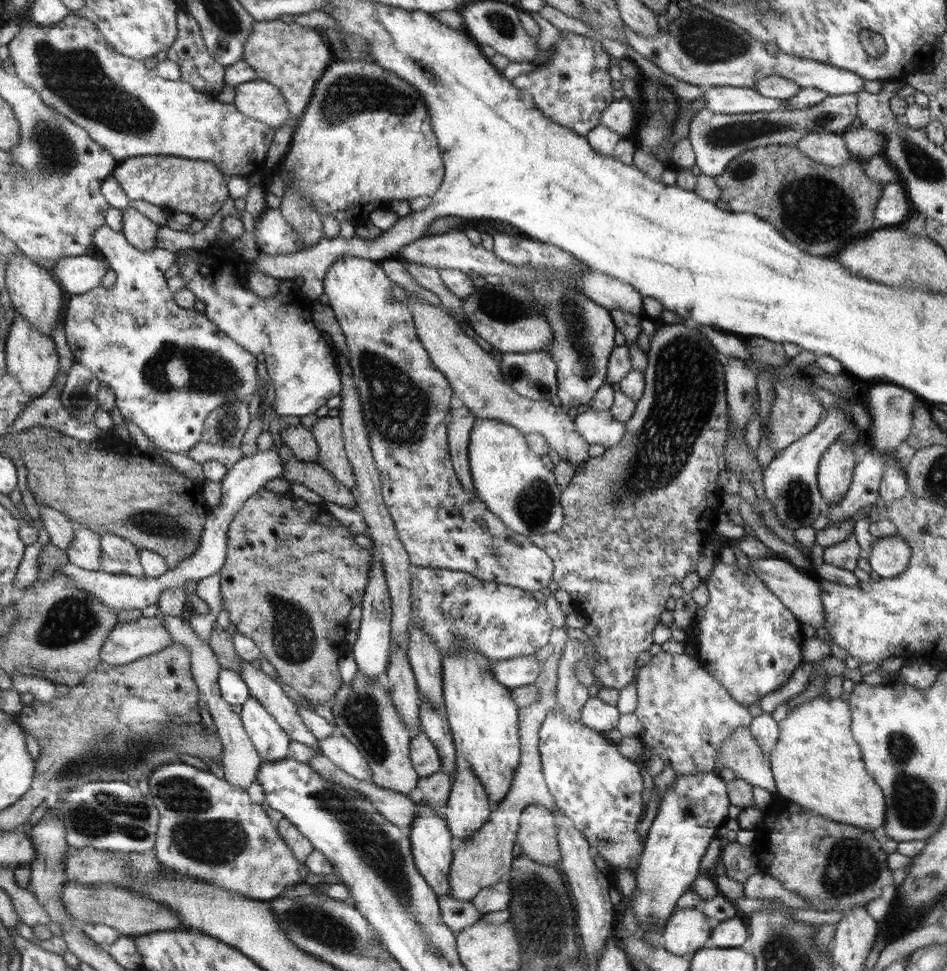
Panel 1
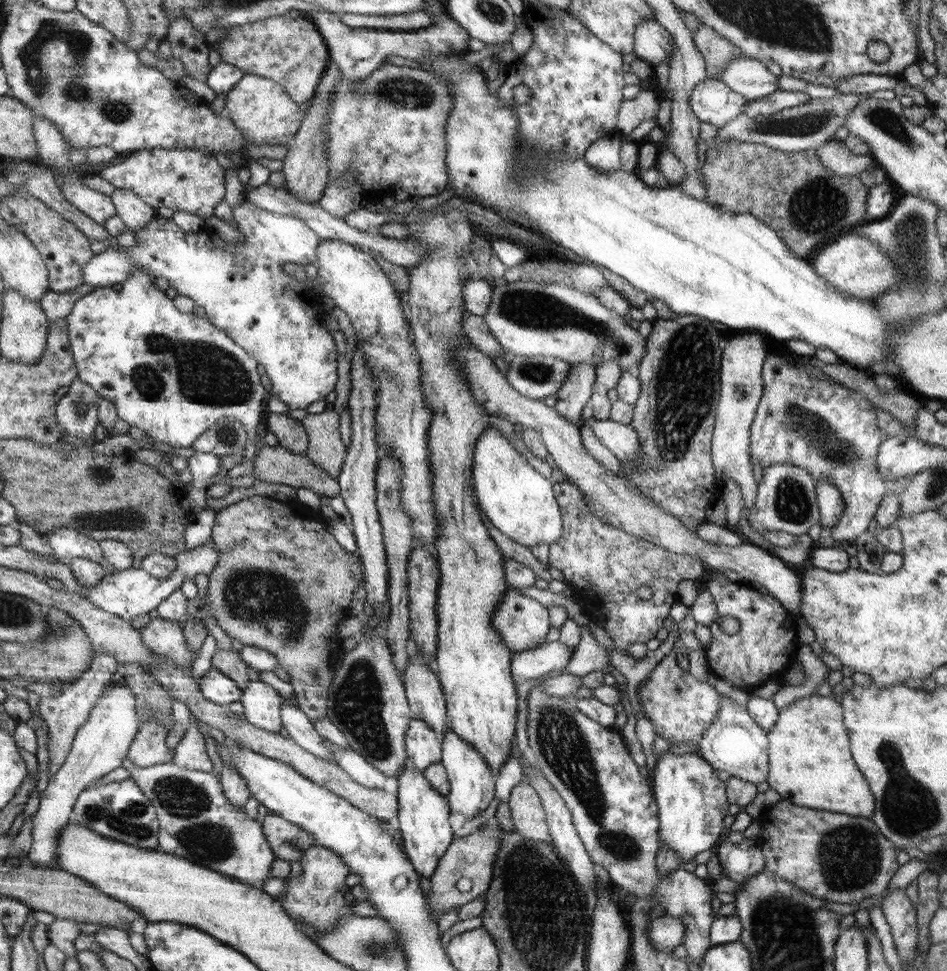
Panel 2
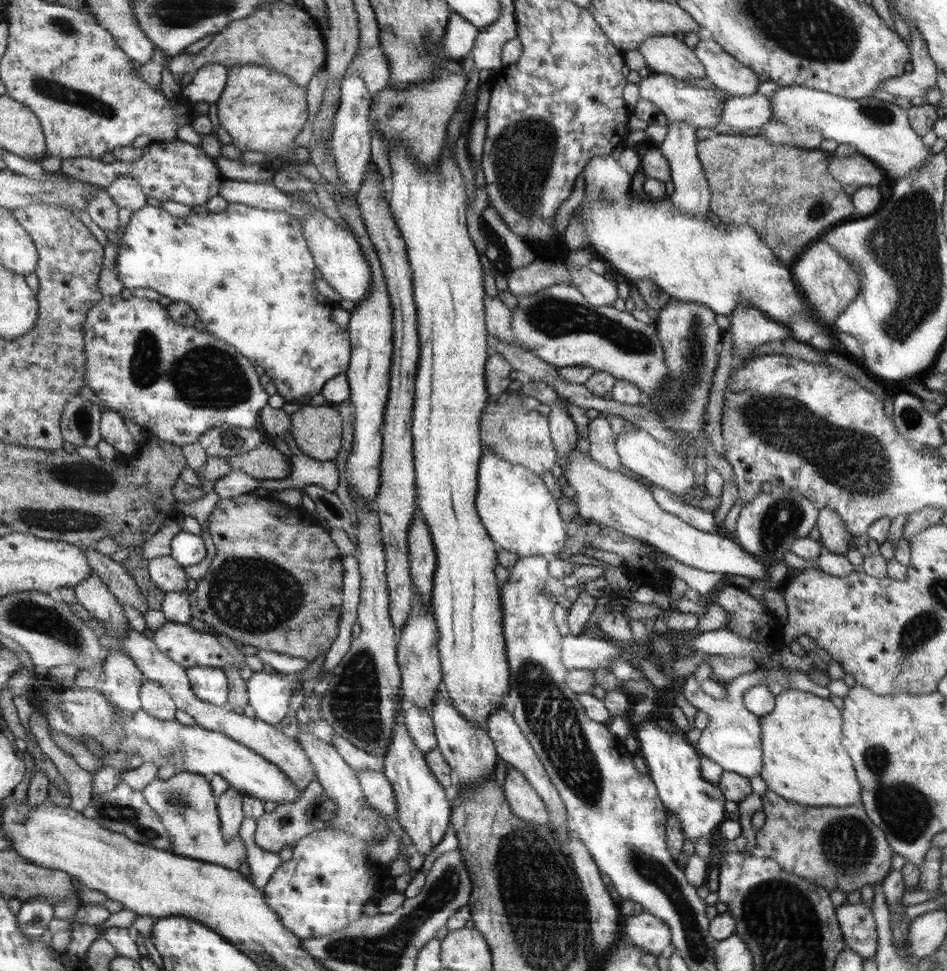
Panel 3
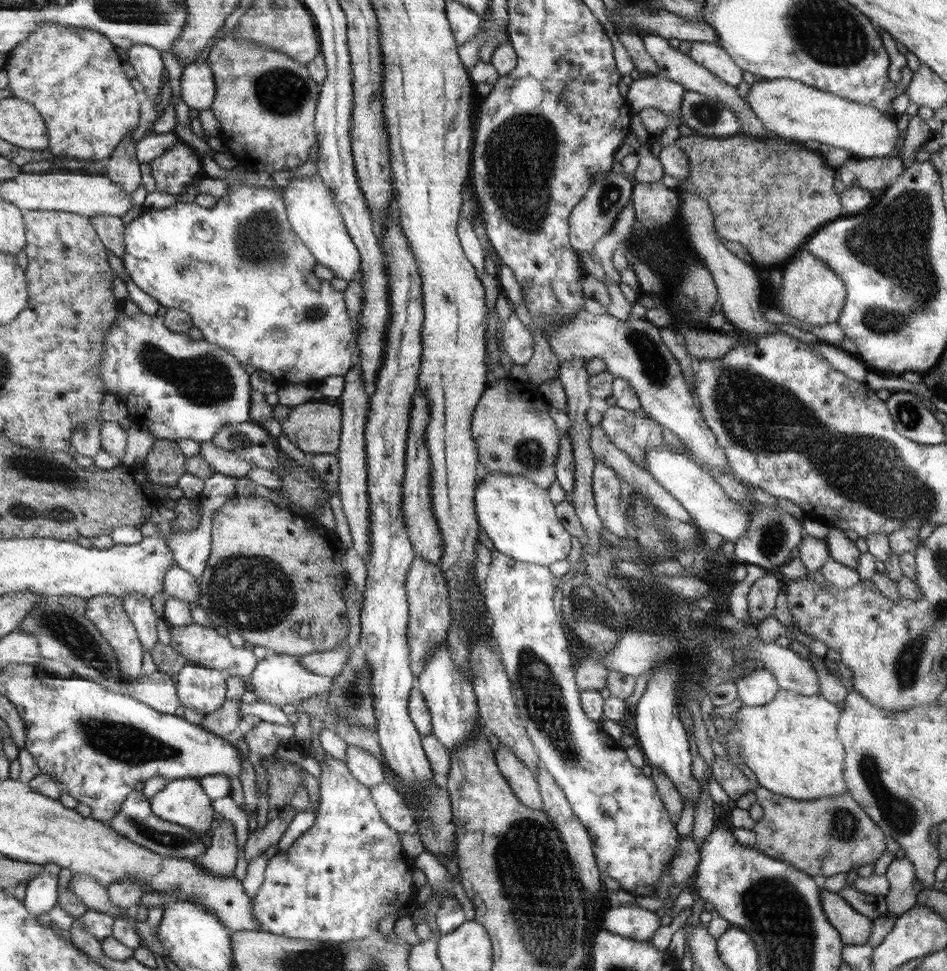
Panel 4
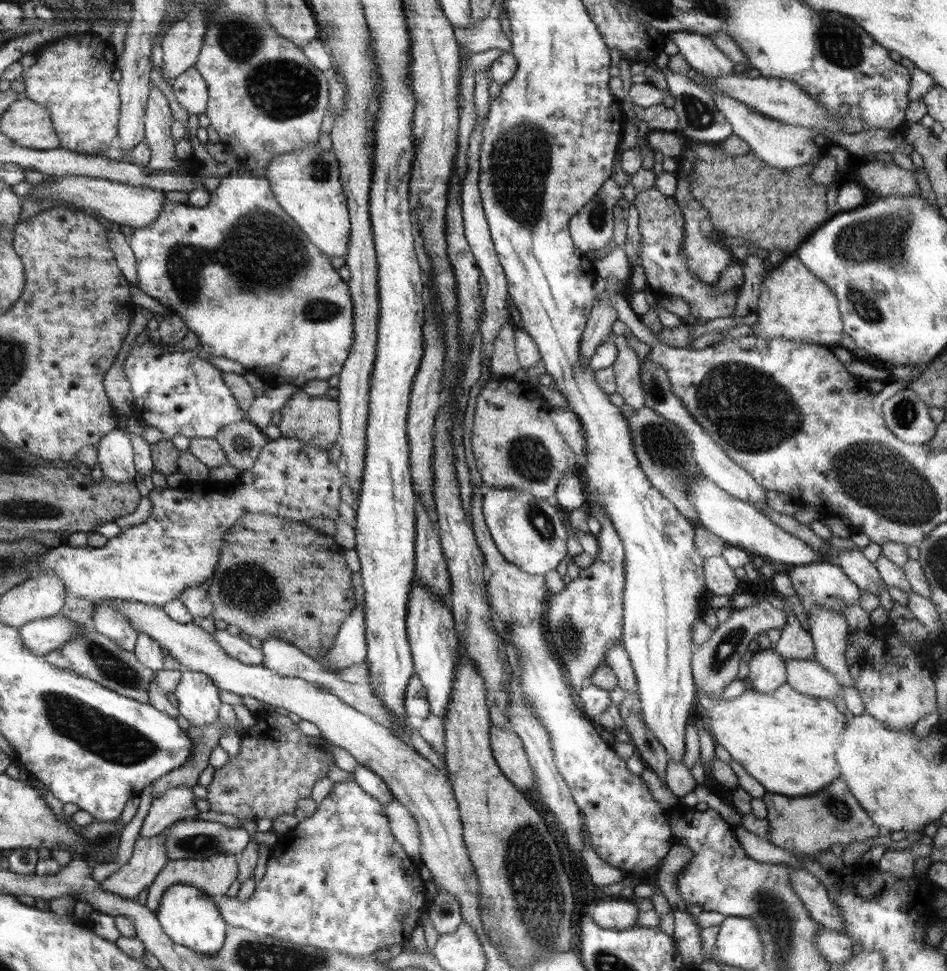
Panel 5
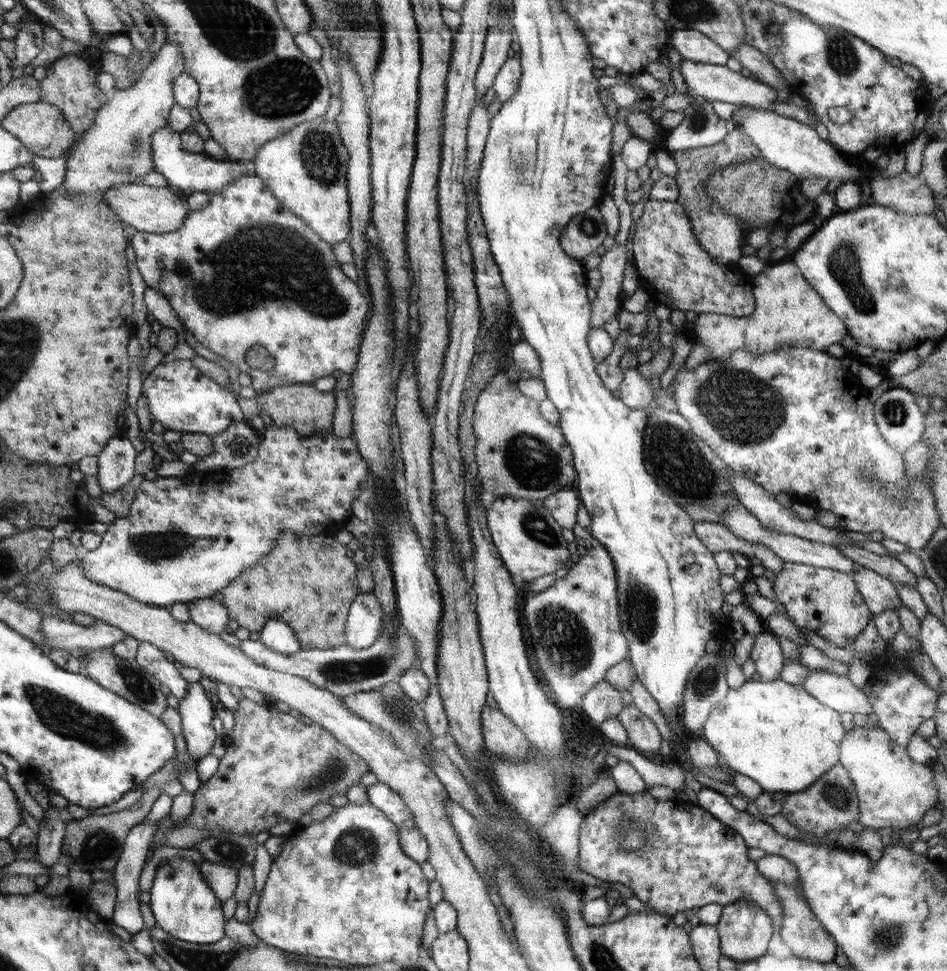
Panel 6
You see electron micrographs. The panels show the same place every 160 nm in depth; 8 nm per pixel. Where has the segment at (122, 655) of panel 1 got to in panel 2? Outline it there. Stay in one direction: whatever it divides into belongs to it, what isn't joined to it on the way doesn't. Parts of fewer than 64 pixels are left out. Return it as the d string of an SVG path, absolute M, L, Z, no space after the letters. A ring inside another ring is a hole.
M151 618L151 621L139 630L143 641L155 654L171 658L177 666L184 667L195 660L197 654L189 647L181 623L170 622L164 618ZM96 654L90 663L90 668L82 673L81 677L72 681L66 689L62 690L58 697L42 697L34 707L49 728L47 740L49 765L48 774L51 776L58 772L61 764L67 759L76 731L89 717L89 712L95 707L95 701L99 699L105 688L113 680L113 674L117 670L117 659L111 654Z

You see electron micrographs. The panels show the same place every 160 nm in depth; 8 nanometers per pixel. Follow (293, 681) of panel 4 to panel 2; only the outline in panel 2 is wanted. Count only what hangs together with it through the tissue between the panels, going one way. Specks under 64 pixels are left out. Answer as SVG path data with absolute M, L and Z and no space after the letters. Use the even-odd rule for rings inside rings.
M250 681L242 691L243 718L265 731L279 733L283 727L281 710L284 697L266 682Z

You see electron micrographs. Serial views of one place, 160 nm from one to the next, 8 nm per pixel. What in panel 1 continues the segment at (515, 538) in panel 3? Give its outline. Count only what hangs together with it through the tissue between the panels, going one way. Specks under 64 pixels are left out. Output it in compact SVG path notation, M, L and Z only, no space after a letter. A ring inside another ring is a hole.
M480 419L471 430L468 445L470 476L475 492L510 530L532 538L534 534L555 534L563 528L566 514L560 506L560 488L554 474L530 452L518 427L497 420Z

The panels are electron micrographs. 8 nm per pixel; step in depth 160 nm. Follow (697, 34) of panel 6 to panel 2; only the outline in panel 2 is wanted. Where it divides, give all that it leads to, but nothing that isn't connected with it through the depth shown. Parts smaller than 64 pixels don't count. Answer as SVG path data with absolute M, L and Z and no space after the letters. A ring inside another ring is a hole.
M752 58L732 59L719 79L746 100L755 101L778 91L777 79L767 65Z

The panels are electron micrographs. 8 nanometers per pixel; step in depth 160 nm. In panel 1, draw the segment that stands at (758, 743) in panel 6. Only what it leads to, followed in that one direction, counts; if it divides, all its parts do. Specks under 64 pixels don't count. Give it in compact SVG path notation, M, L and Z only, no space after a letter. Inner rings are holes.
M814 697L796 706L779 722L779 737L772 750L769 750L769 763L775 778L777 796L784 797L805 810L824 815L824 818L834 822L874 832L876 828L886 824L884 796L880 786L876 786L876 782L864 770L862 754L854 740L850 725L851 712L848 703L840 698Z

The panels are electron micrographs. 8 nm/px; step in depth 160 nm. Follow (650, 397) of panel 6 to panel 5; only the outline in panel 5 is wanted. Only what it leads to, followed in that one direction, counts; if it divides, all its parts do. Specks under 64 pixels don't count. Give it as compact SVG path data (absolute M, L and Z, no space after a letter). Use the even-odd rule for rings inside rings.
M613 333L610 340L617 347L617 360L612 366L617 385L616 393L624 399L626 408L642 409L645 407L644 388L640 382L638 356L628 345L625 336Z

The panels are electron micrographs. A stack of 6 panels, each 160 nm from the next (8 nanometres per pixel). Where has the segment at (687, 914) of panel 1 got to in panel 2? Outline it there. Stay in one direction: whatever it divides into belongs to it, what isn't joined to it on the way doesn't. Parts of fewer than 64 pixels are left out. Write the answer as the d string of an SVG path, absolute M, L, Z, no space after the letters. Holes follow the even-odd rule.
M666 914L654 918L648 923L647 937L656 951L672 954L679 945L684 944L685 923Z

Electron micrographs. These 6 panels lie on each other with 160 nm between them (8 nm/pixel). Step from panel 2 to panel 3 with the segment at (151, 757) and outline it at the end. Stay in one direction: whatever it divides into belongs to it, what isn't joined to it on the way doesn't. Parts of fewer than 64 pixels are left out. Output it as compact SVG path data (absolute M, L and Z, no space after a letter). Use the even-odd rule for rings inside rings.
M144 679L139 692L141 709L159 719L174 720L177 706L170 693L156 681Z

